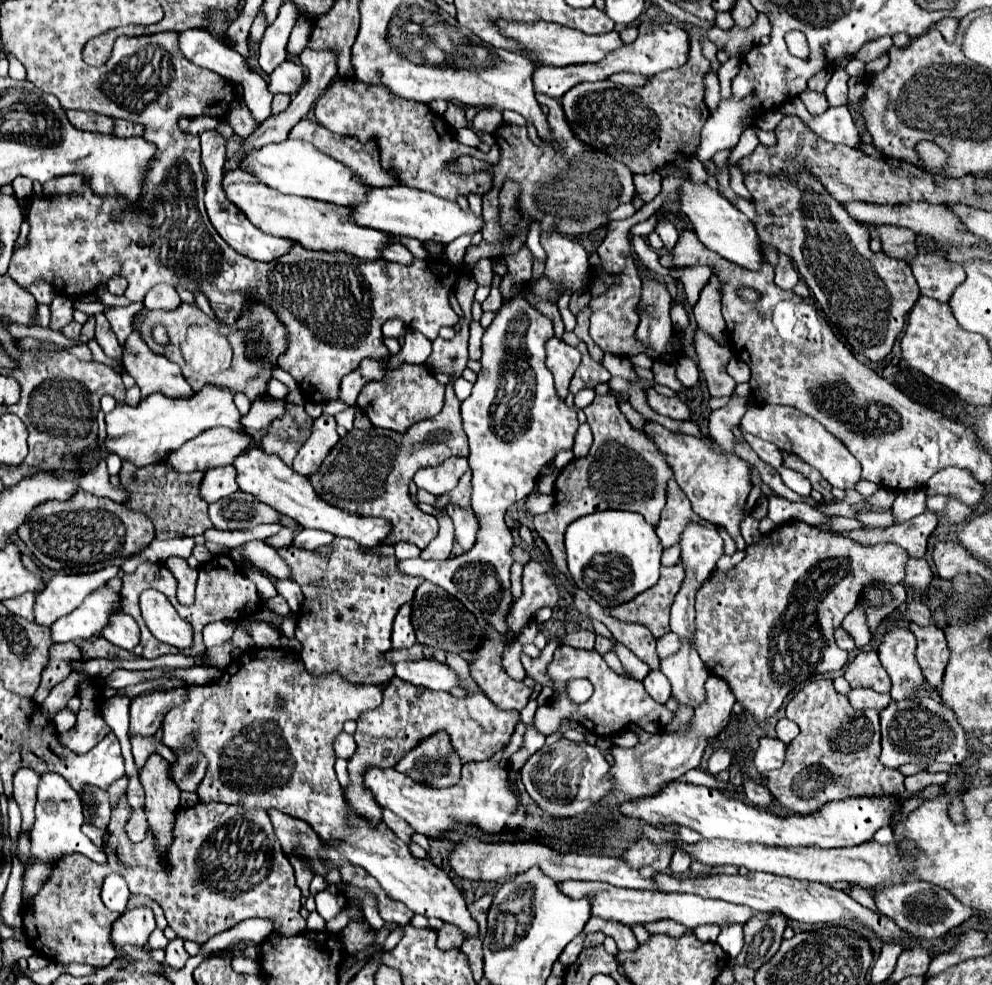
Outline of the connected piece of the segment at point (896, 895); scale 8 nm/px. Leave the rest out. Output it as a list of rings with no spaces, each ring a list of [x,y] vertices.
[[[909,882],[903,886],[887,886],[887,888],[879,888],[879,890],[871,890],[869,894],[881,914],[895,920],[903,930],[907,930],[911,936],[915,936],[919,940],[939,938],[945,932],[949,932],[951,928],[963,924],[967,918],[973,916],[971,908],[963,906],[951,892],[937,888],[933,884]]]

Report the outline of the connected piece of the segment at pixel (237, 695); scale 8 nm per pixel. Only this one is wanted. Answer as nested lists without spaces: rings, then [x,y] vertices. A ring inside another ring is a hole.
[[[251,648],[247,654],[241,654],[229,664],[219,684],[187,688],[187,700],[181,706],[171,708],[165,716],[163,742],[171,748],[185,746],[187,738],[195,738],[199,742],[201,752],[209,760],[207,774],[199,786],[201,804],[223,802],[239,804],[243,808],[277,808],[283,814],[305,820],[311,828],[315,828],[321,840],[335,846],[353,864],[363,866],[391,898],[403,902],[415,914],[435,916],[457,926],[465,938],[477,938],[479,926],[471,918],[463,894],[445,870],[435,866],[431,860],[413,858],[407,844],[399,840],[383,822],[373,828],[367,820],[355,816],[343,796],[341,784],[337,782],[333,770],[333,740],[339,732],[343,732],[343,724],[347,720],[357,720],[361,712],[377,708],[381,704],[381,694],[379,686],[359,688],[359,684],[347,684],[347,680],[343,680],[337,672],[331,672],[331,676],[311,676],[297,652],[285,648]],[[277,698],[285,700],[285,708],[275,706]]]

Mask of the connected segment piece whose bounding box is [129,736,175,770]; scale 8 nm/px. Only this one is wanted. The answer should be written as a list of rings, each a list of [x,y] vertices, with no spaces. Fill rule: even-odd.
[[[129,736],[129,738],[131,738],[131,746],[133,746],[133,756],[135,756],[137,770],[141,770],[145,766],[145,762],[147,762],[147,758],[151,754],[159,754],[167,762],[175,760],[171,748],[167,748],[157,736],[149,736],[149,738],[145,738],[145,736]]]

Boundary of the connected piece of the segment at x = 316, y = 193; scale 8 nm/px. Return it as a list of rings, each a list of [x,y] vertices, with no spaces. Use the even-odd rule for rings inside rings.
[[[287,138],[281,144],[267,144],[261,150],[251,152],[249,156],[241,160],[239,168],[253,174],[263,184],[283,194],[323,200],[323,202],[331,202],[337,206],[357,206],[359,202],[365,202],[365,196],[371,190],[369,184],[365,184],[359,176],[355,176],[341,162],[319,152],[315,146],[307,144],[305,140],[295,140],[295,138]]]

